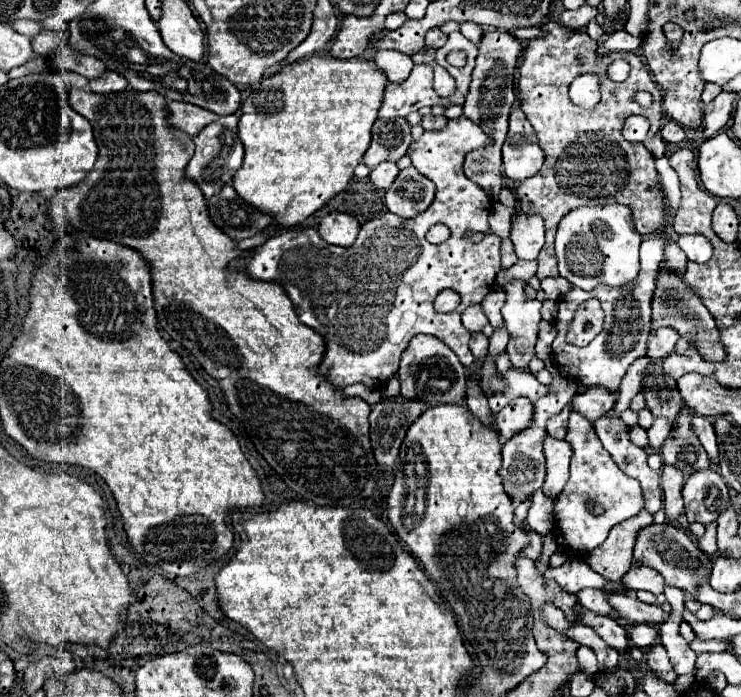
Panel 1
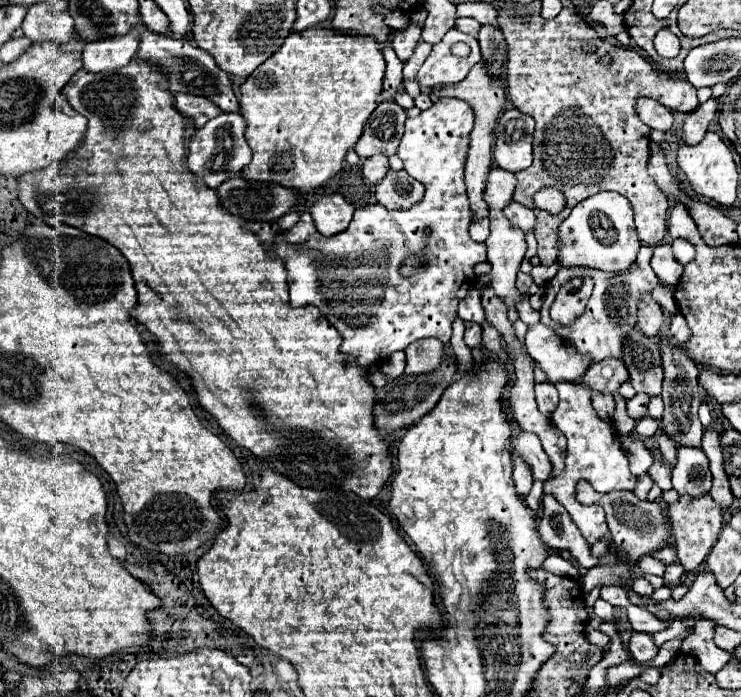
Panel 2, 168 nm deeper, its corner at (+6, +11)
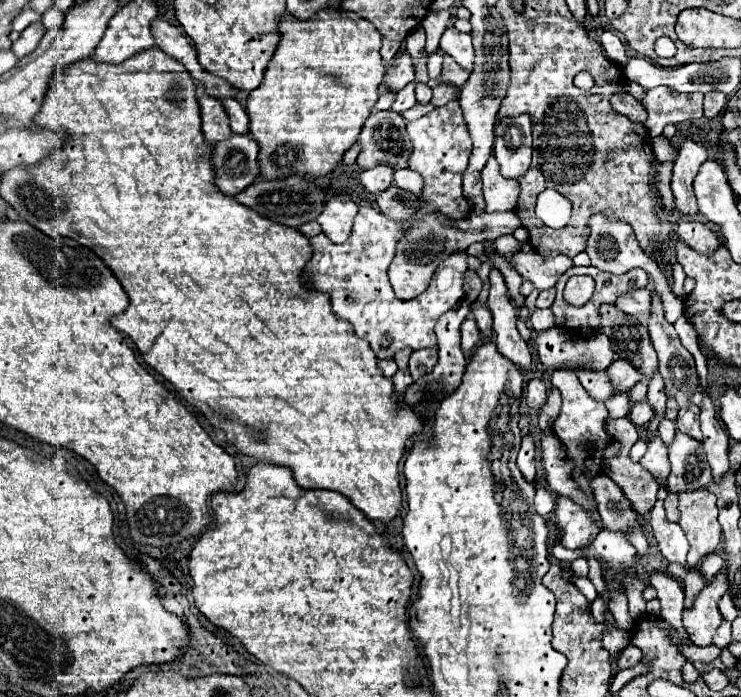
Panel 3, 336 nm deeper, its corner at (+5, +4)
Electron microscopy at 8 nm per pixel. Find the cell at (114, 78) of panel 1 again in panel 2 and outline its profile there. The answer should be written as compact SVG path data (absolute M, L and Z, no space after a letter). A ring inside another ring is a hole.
M128 32L128 36L120 36L120 40L100 40L100 44L86 44L82 52L84 70L88 72L108 72L118 70L136 56L138 36L136 32Z

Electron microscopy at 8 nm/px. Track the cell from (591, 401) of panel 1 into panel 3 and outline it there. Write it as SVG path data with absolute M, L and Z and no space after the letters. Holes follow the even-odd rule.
M615 359L607 367L607 375L611 377L615 391L623 391L623 393L627 393L635 383L639 383L643 379L643 375L625 359Z

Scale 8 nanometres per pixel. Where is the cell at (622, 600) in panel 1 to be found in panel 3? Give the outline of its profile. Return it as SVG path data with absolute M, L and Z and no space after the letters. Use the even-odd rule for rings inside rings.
M711 553L711 555L707 555L707 557L703 559L703 563L701 563L701 573L703 573L705 579L709 581L709 579L713 579L713 575L717 575L717 571L719 571L723 565L725 565L723 557L721 557L719 553Z

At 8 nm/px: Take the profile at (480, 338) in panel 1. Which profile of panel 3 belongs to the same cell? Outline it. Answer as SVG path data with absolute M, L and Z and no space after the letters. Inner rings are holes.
M467 317L461 325L461 349L463 351L473 351L481 343L481 331L477 329L477 323L473 317Z

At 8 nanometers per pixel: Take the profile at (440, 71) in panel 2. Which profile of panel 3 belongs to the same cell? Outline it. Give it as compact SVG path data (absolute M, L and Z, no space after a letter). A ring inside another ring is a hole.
M455 27L445 29L441 35L441 45L451 45L451 55L453 59L467 71L473 69L473 45L471 45L471 35L457 31Z

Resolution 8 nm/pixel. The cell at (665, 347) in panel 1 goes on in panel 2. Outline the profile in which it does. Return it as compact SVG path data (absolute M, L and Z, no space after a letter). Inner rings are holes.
M644 296L640 300L640 316L638 316L638 330L650 338L660 336L662 330L666 326L666 316L662 312L662 308L650 298Z

